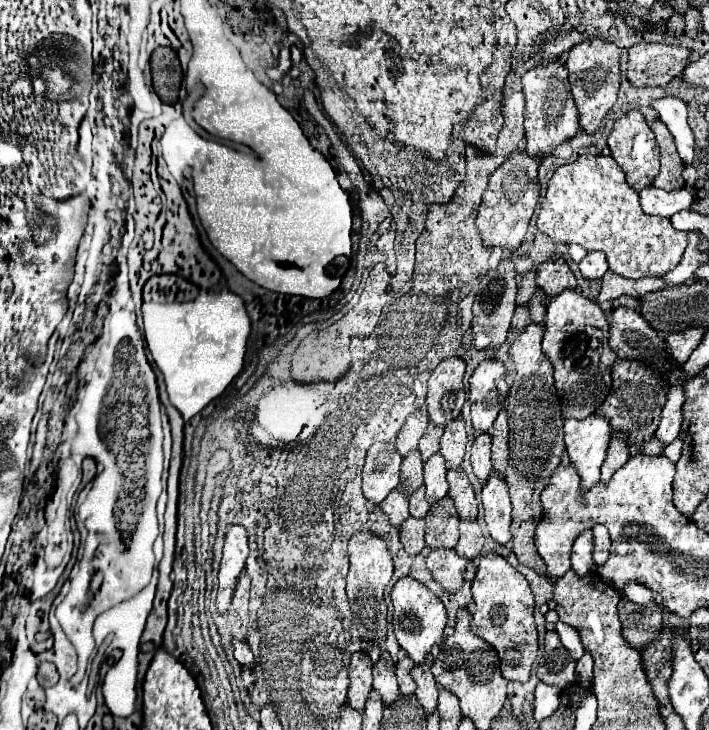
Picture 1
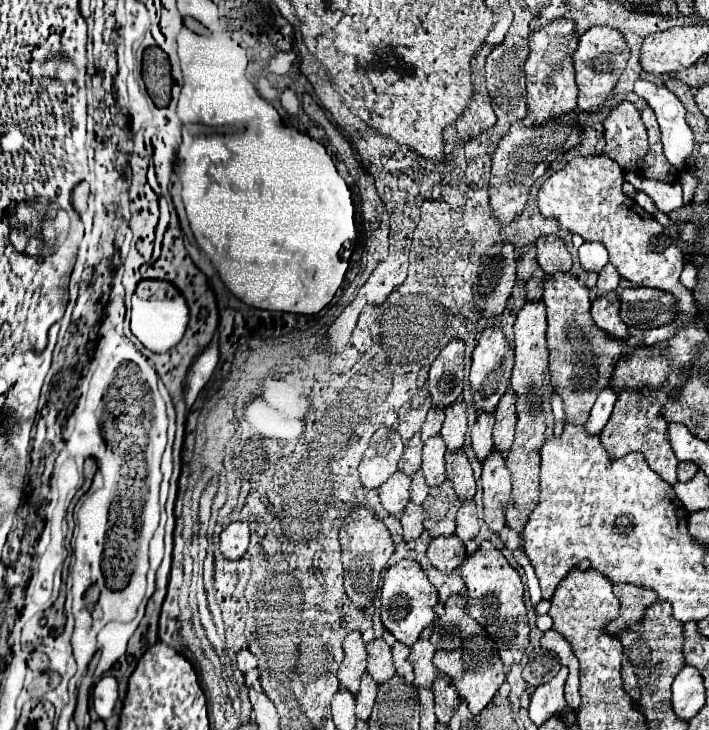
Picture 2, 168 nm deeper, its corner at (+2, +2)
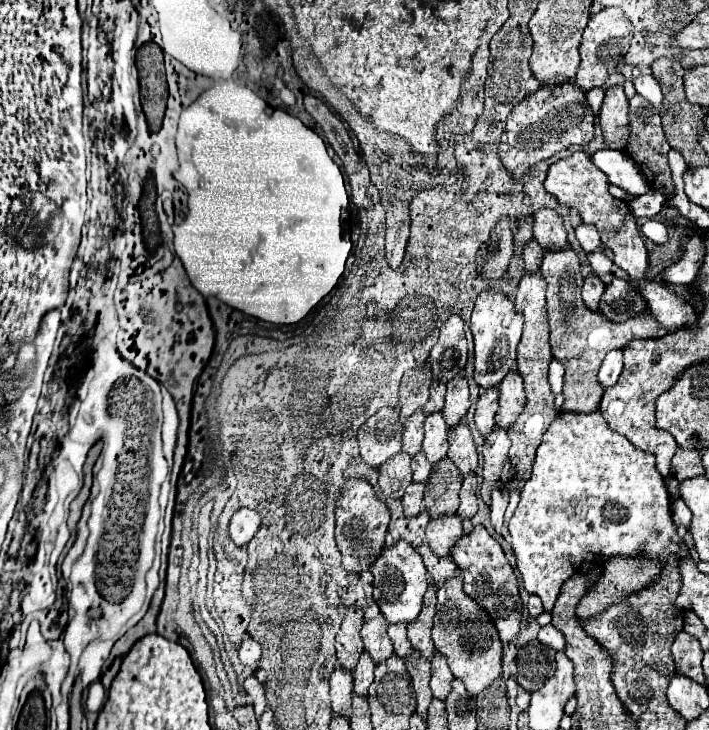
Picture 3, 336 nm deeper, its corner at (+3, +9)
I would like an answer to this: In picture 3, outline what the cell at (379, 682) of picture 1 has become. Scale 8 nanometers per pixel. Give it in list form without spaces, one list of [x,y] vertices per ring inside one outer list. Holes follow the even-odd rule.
[[[379,615],[377,619],[367,621],[361,629],[365,651],[371,655],[371,659],[375,663],[383,663],[393,655],[393,647],[391,647],[391,639],[387,635],[387,627],[389,627],[389,623],[385,621],[383,615]]]

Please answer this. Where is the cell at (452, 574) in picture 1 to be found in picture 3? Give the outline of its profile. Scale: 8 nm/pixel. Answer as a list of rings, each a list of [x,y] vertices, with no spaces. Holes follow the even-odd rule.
[[[457,515],[435,519],[427,525],[429,547],[437,557],[445,557],[451,553],[453,545],[463,537],[461,519]]]

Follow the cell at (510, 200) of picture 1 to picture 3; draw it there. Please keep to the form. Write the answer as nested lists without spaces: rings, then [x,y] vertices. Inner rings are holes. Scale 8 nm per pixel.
[[[573,83],[553,89],[541,87],[509,113],[507,127],[499,143],[499,157],[511,177],[519,179],[535,163],[545,161],[571,145],[587,145],[593,139],[593,121],[595,117],[583,99],[583,91],[579,91]]]

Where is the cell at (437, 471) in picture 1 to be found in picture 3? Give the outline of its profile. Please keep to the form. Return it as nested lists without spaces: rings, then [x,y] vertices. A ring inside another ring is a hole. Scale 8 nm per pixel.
[[[437,411],[425,419],[425,439],[423,439],[423,453],[431,465],[437,465],[441,459],[447,457],[447,425],[443,415]]]

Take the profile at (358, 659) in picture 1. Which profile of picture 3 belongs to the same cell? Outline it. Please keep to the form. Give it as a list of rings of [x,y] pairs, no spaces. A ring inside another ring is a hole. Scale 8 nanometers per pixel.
[[[351,607],[341,623],[341,629],[335,639],[337,659],[343,669],[353,671],[361,653],[363,653],[363,641],[361,641],[361,625],[363,625],[363,611],[357,607]]]

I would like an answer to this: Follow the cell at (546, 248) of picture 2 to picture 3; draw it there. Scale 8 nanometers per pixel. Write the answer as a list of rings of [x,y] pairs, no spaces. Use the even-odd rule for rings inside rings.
[[[541,209],[533,215],[533,237],[545,251],[561,251],[567,247],[567,231],[563,219],[553,209]]]

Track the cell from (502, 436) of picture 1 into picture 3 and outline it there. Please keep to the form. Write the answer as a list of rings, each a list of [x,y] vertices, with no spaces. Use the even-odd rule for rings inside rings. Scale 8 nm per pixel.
[[[513,369],[509,375],[499,383],[499,409],[495,415],[495,423],[501,429],[509,429],[517,415],[525,407],[525,391],[523,391],[523,379]]]

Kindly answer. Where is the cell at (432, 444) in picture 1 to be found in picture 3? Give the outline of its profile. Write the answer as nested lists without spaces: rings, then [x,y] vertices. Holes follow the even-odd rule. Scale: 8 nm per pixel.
[[[433,381],[431,383],[431,395],[429,395],[429,401],[423,407],[423,413],[425,415],[431,415],[435,411],[441,411],[443,409],[443,403],[445,403],[445,383]]]

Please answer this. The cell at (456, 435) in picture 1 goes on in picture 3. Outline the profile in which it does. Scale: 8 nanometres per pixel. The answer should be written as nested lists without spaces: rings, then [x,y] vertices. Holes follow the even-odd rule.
[[[457,375],[447,383],[447,395],[445,395],[445,407],[443,407],[443,417],[447,427],[457,427],[459,421],[465,417],[469,409],[469,387],[467,379]]]

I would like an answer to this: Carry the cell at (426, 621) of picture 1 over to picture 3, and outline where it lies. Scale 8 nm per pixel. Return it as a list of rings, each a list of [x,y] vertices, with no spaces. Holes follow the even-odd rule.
[[[397,541],[395,545],[387,547],[379,559],[373,563],[371,573],[375,577],[373,581],[373,599],[377,601],[381,613],[389,623],[413,623],[417,615],[421,613],[423,595],[429,587],[427,569],[423,565],[421,555],[405,541]]]

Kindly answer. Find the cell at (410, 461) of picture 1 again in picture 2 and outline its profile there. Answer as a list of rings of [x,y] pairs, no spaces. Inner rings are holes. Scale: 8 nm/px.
[[[414,434],[410,440],[404,442],[404,452],[398,462],[398,470],[402,470],[406,476],[412,476],[416,470],[420,470],[422,464],[422,440],[420,434]]]

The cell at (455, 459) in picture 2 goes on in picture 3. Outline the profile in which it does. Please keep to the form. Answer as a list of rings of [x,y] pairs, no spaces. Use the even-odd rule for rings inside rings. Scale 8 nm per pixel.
[[[461,421],[459,427],[449,429],[449,459],[459,467],[463,475],[477,471],[477,451],[465,421]]]

